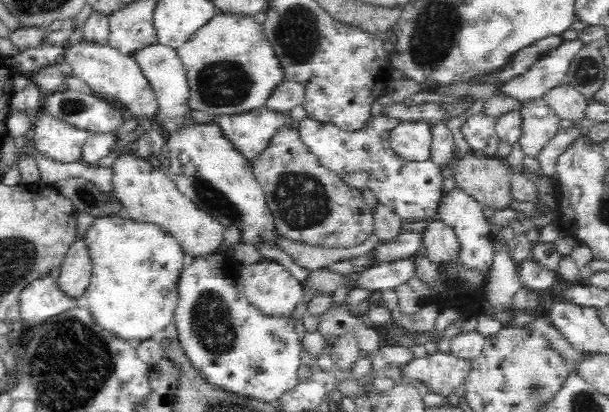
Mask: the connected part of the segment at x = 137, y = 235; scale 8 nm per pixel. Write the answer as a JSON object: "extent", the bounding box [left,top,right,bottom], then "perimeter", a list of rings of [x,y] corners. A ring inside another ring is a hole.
{"extent":[83,217,184,344],"perimeter":[[[127,217],[95,219],[86,237],[93,263],[93,278],[83,299],[91,309],[94,320],[123,340],[137,340],[135,344],[161,332],[174,320],[178,306],[178,284],[184,270],[184,254],[179,243],[157,225],[133,223]]]}

